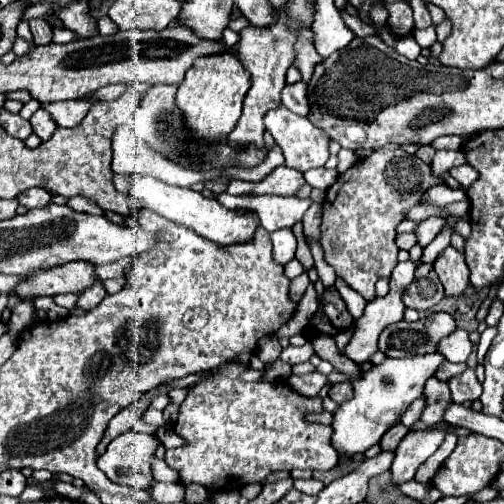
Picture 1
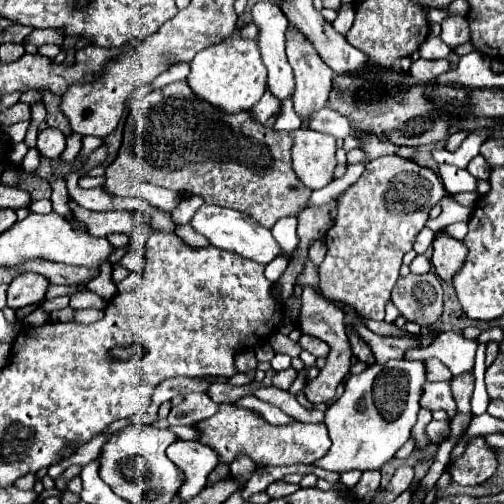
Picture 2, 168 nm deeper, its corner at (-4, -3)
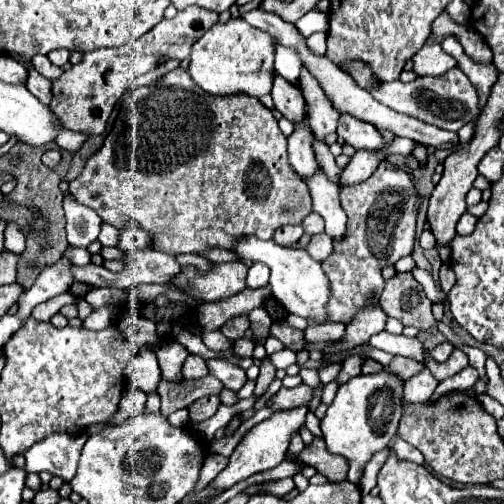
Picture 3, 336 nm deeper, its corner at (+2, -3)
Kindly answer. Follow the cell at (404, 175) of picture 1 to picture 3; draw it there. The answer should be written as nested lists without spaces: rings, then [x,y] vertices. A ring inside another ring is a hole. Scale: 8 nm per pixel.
[[[382,162],[368,180],[342,188],[340,200],[342,200],[342,208],[348,216],[348,234],[342,242],[334,242],[334,252],[328,258],[328,262],[322,264],[322,268],[332,284],[328,314],[330,314],[332,322],[348,324],[358,310],[362,310],[368,302],[380,298],[385,286],[382,268],[386,264],[394,264],[400,258],[412,254],[414,240],[416,240],[416,188],[414,188],[414,182],[408,172],[398,170],[398,168],[390,166],[388,162]]]

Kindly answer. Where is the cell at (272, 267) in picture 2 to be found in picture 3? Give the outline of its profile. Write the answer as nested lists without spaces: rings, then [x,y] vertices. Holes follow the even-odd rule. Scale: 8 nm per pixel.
[[[254,264],[248,270],[248,288],[256,290],[256,288],[264,288],[266,284],[268,284],[268,266]]]

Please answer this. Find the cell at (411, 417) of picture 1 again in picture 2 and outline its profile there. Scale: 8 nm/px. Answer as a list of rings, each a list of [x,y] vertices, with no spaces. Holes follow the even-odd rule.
[[[426,382],[424,396],[422,396],[422,408],[430,412],[444,410],[452,420],[456,416],[456,402],[450,394],[450,382]]]

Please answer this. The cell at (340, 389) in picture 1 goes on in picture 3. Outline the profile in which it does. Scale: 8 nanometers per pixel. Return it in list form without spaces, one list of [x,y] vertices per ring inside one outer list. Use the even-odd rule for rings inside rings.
[[[300,384],[296,388],[280,388],[276,396],[272,396],[272,410],[290,410],[302,404],[308,404],[312,398],[312,388]]]

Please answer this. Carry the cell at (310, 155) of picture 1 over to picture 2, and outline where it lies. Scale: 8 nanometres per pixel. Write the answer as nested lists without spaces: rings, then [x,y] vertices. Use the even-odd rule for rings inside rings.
[[[292,130],[292,162],[296,176],[310,188],[318,190],[332,182],[336,166],[336,140],[314,130]]]

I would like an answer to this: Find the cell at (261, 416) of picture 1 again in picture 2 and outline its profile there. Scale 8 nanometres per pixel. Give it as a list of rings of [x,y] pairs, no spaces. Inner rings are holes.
[[[220,404],[218,412],[194,424],[200,432],[200,442],[210,446],[218,454],[220,464],[232,464],[238,454],[248,454],[260,468],[264,466],[290,466],[290,464],[314,464],[316,460],[324,458],[330,448],[330,438],[326,424],[302,424],[292,422],[286,426],[274,426],[266,422],[258,412],[250,408],[230,404]]]

